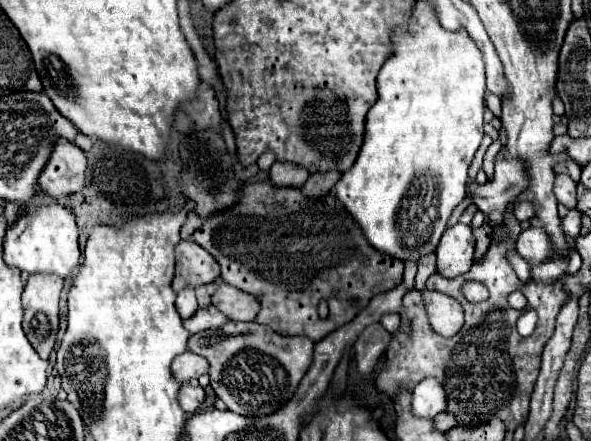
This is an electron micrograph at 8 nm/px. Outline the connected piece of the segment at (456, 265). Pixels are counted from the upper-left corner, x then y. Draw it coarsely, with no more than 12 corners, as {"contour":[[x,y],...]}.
{"contour":[[466,224],[444,230],[436,248],[438,274],[456,278],[474,262]]}

